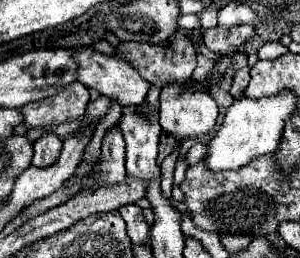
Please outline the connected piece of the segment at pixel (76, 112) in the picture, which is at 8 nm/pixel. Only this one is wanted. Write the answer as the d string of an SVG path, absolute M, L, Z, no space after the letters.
M71 82L55 96L23 106L21 116L27 128L45 128L81 118L87 112L87 104L89 90L81 82Z

